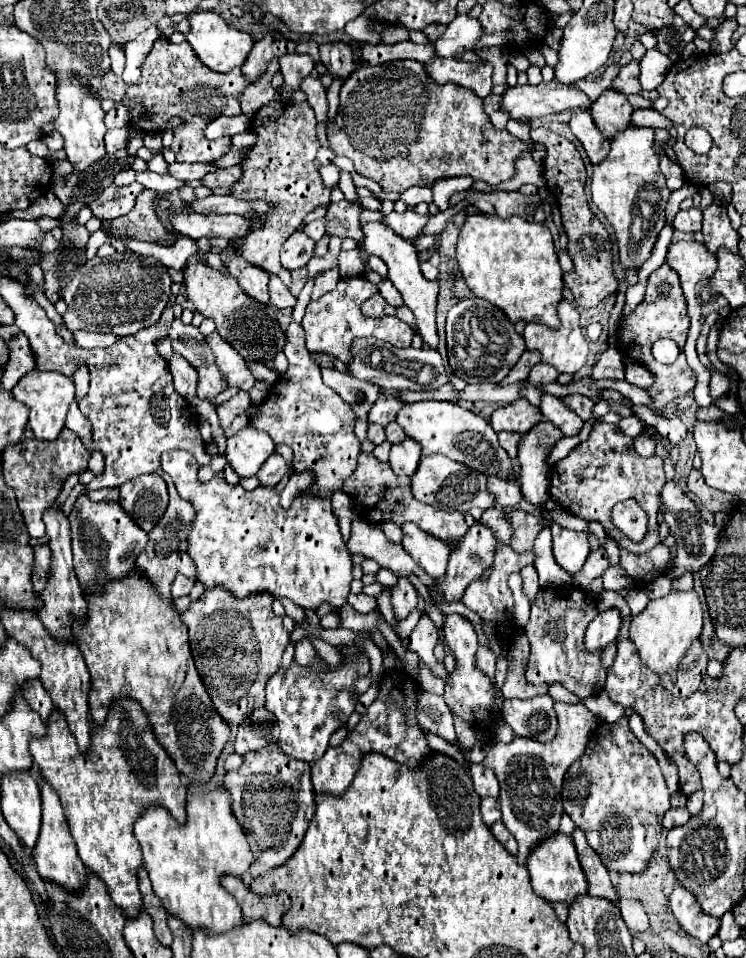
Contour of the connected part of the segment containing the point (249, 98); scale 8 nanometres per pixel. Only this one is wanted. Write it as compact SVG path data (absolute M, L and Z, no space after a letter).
M273 59L259 79L245 89L241 95L243 114L252 117L262 106L273 100L276 90L271 86L271 80L279 69L278 59Z

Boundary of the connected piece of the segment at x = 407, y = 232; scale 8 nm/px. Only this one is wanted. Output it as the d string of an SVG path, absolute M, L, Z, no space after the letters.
M413 208L405 210L405 212L391 212L385 216L385 224L401 238L405 240L413 240L417 237L423 227L429 222L433 214L419 214Z

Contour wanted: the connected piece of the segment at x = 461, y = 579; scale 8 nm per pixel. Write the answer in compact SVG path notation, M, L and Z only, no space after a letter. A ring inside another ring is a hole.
M475 522L467 530L463 540L475 540L473 548L461 542L461 546L451 552L447 580L443 580L443 584L435 580L435 588L441 590L447 600L461 600L465 588L473 580L481 578L483 572L491 568L495 560L495 534L485 524ZM479 542L485 542L485 544L479 546Z

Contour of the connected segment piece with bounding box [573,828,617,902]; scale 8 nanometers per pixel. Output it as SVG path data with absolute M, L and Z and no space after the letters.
M575 828L573 842L577 848L581 868L587 878L587 892L591 896L599 896L599 898L607 898L611 902L617 902L617 890L609 880L609 872L607 872L607 868L603 868L603 862L599 860L597 852L587 844L587 838L583 836L581 828Z

